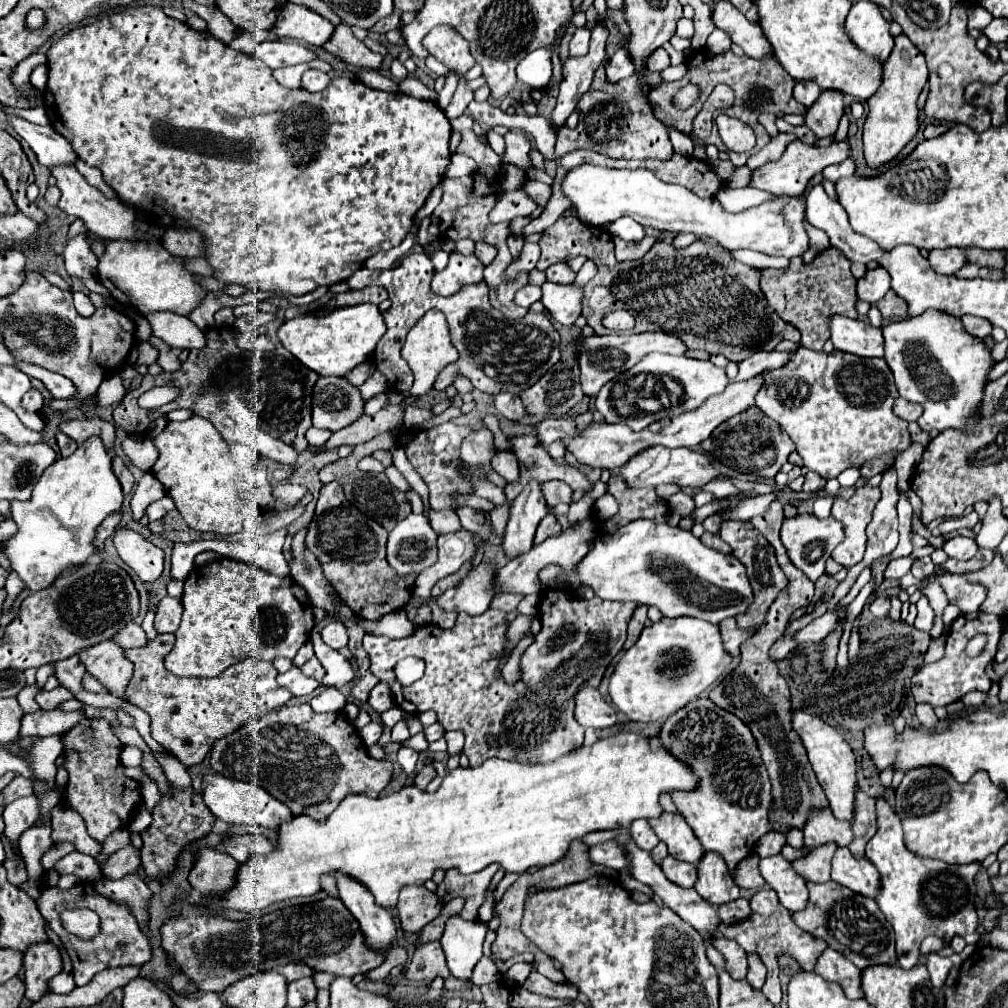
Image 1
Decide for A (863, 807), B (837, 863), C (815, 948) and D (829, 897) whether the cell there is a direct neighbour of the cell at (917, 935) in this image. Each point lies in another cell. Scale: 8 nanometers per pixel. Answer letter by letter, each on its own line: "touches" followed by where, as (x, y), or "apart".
A: touches (875, 829)
B: touches (878, 873)
C: apart
D: touches (890, 925)

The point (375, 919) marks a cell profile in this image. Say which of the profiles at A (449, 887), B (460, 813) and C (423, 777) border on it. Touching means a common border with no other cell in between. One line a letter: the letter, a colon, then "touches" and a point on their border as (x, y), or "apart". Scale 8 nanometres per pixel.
A: apart
B: touches (364, 885)
C: apart

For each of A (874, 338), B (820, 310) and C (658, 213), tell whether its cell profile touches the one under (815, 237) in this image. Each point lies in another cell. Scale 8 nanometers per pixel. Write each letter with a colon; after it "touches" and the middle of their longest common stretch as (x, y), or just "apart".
A: apart
B: touches (814, 256)
C: touches (806, 233)

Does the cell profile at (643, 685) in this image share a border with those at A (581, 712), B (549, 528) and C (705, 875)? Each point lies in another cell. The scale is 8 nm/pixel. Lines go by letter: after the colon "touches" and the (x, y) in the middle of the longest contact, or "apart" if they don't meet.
A: touches (613, 705)
B: apart
C: apart

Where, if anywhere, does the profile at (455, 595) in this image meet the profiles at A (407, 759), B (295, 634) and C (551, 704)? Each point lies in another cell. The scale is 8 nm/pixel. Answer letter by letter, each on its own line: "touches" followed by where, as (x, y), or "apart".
A: apart
B: apart
C: touches (473, 615)

